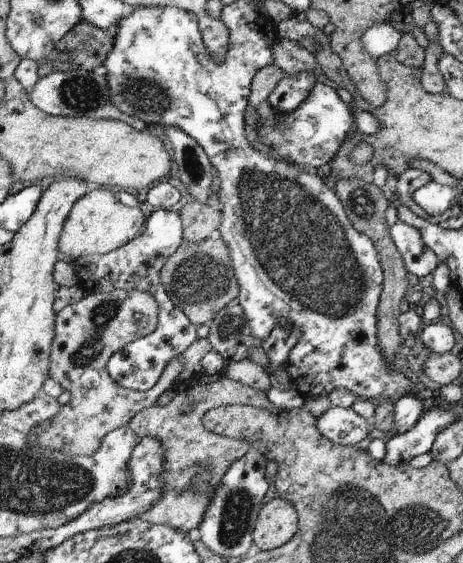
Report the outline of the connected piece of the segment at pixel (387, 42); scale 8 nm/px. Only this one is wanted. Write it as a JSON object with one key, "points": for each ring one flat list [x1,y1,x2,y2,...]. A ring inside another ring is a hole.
{"points":[[384,21,380,24,374,24,372,28,368,28,362,36,362,46,364,50,372,56,373,59,390,54,392,50,396,50,401,39,401,32,392,27,390,23]]}

